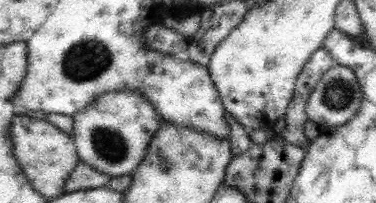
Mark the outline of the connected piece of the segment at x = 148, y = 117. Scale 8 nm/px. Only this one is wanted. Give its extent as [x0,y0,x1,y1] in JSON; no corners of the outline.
[71,91,163,177]

